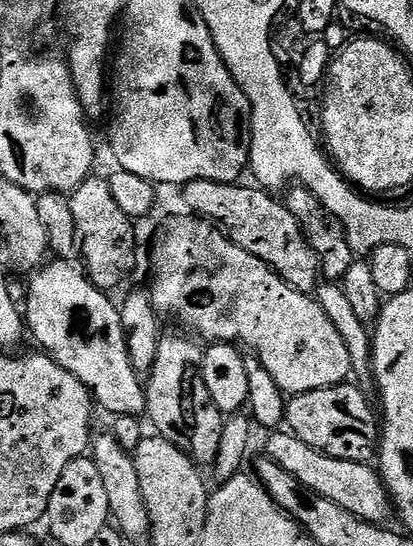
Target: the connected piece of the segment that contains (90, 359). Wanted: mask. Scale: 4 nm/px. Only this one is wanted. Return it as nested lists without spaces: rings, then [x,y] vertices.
[[[51,260],[30,275],[25,306],[25,330],[35,337],[40,351],[52,362],[69,372],[90,392],[92,399],[111,416],[127,415],[139,418],[147,413],[147,396],[144,383],[130,362],[127,352],[127,331],[122,326],[120,307],[110,302],[108,295],[98,290],[78,265],[67,260]]]

